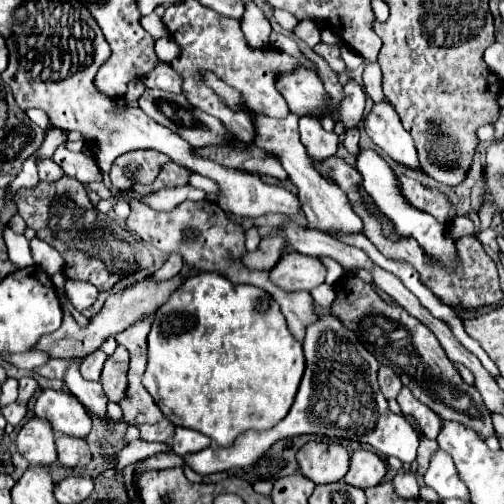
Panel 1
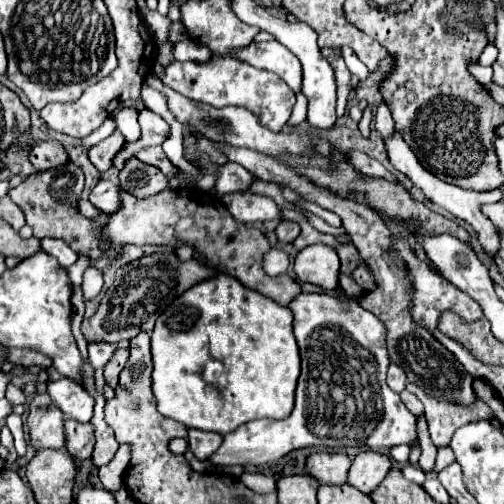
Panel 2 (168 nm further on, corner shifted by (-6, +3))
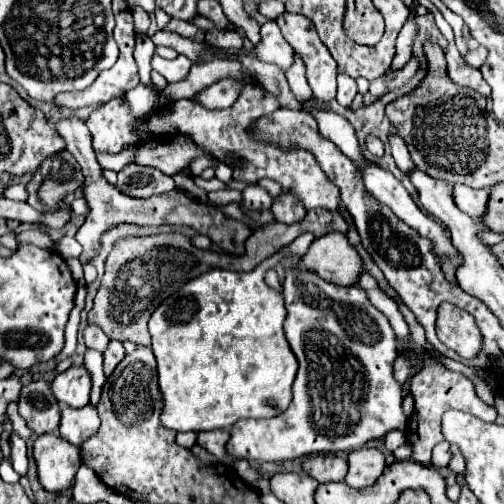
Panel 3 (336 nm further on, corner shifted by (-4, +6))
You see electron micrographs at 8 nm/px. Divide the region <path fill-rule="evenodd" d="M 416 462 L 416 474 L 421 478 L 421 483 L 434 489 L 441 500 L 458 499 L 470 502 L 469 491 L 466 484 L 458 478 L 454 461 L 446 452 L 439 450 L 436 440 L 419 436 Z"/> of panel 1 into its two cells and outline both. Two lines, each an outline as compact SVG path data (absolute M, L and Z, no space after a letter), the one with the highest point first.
M422 435L419 436L419 446L417 450L417 476L422 477L427 473L428 467L430 465L430 460L436 451L439 450L438 442L436 440L431 440Z
M438 450L431 457L427 473L421 477L421 483L434 489L441 500L458 499L463 500L463 502L470 502L466 484L458 478L454 461L444 451Z

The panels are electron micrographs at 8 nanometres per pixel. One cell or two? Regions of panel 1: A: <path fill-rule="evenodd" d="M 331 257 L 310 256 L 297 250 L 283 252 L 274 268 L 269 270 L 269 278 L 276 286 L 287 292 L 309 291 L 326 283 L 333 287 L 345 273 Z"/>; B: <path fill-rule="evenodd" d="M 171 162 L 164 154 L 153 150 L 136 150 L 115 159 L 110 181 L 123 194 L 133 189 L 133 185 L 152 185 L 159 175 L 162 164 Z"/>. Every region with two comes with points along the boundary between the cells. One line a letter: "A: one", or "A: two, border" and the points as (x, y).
A: two, border (320, 257), (319, 259), (326, 270), (323, 279), (325, 282)
B: one

